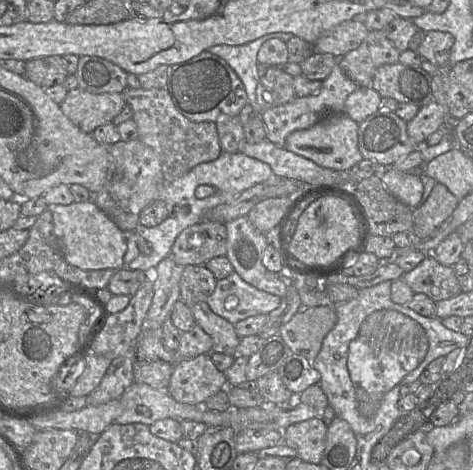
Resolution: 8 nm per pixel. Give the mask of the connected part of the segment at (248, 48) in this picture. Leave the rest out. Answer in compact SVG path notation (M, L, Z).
M284 32L271 33L243 45L220 44L211 46L207 51L225 60L234 70L244 84L248 103L250 103L255 113L261 116L264 110L261 109L256 98L258 51L262 44L269 39L281 39L287 43L293 36L291 33Z

